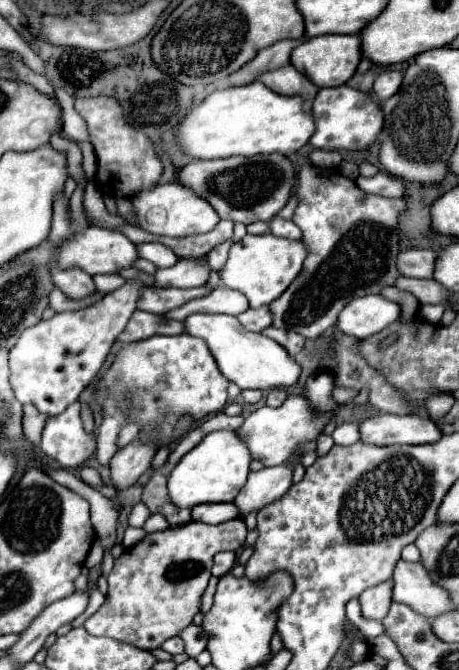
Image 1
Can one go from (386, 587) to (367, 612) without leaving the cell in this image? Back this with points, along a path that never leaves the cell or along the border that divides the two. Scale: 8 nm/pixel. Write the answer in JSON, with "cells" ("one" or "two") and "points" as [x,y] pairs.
{"cells":"one","points":[[376,601]]}

